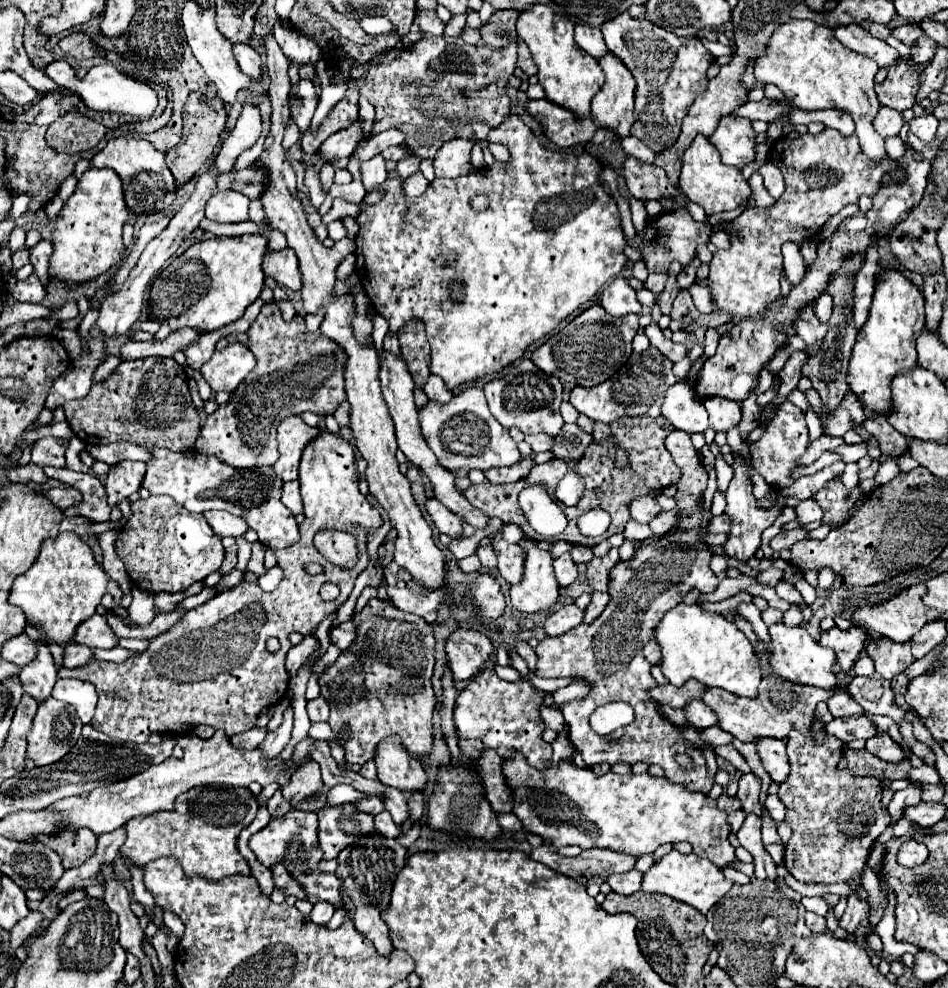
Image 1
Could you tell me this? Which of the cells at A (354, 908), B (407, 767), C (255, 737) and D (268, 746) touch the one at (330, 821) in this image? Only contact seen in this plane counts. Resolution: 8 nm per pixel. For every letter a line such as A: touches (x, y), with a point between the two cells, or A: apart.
A: touches (365, 835)
B: apart
C: apart
D: apart

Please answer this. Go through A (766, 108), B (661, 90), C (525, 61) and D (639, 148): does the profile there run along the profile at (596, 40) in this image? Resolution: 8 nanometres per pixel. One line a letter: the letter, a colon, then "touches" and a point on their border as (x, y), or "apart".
A: apart
B: touches (604, 40)
C: apart
D: apart

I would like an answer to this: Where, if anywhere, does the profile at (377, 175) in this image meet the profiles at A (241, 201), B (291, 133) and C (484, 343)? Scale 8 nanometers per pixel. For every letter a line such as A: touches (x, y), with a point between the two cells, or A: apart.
A: apart
B: apart
C: touches (384, 179)

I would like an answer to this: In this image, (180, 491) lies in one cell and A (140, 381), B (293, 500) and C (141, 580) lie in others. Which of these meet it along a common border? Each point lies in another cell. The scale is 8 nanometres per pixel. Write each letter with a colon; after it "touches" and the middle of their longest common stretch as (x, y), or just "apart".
A: touches (171, 450)
B: touches (282, 501)
C: touches (177, 503)

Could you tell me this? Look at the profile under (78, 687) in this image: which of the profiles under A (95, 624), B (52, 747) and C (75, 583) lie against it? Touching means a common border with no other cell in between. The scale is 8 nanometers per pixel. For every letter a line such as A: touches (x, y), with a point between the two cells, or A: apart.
A: apart
B: touches (69, 705)
C: apart

